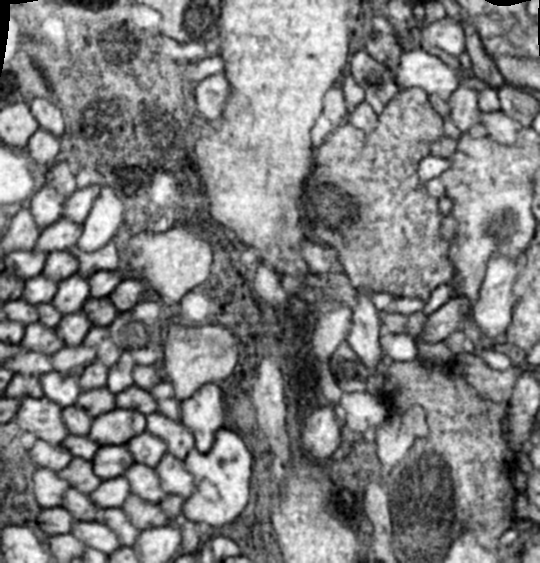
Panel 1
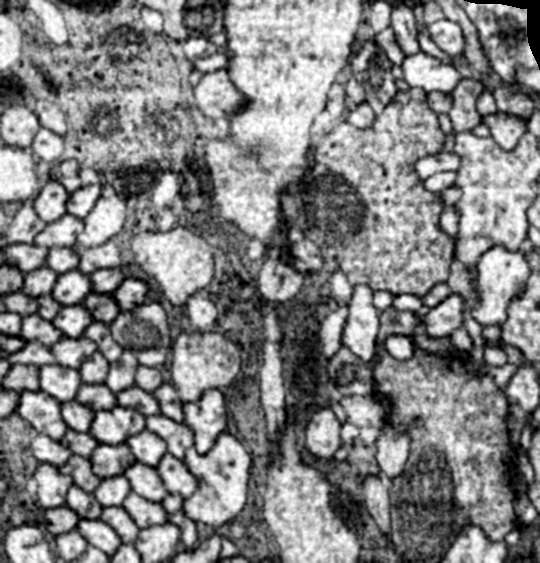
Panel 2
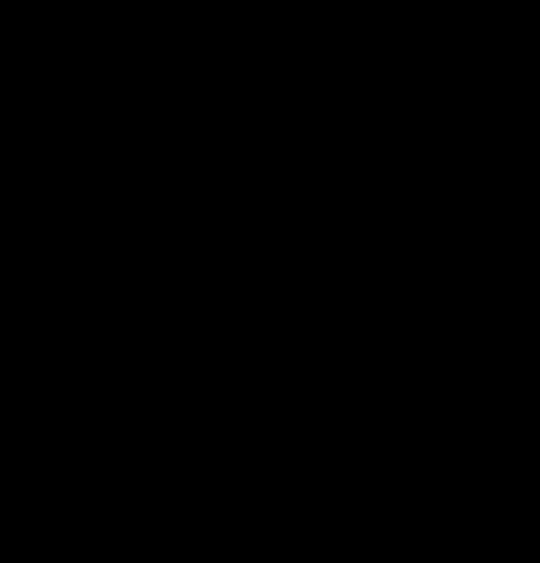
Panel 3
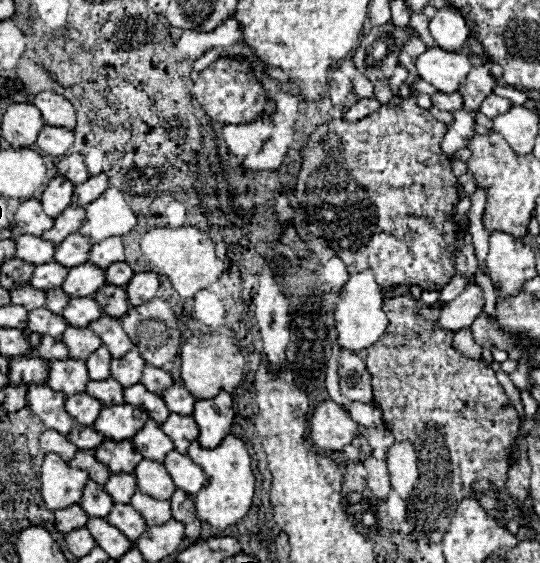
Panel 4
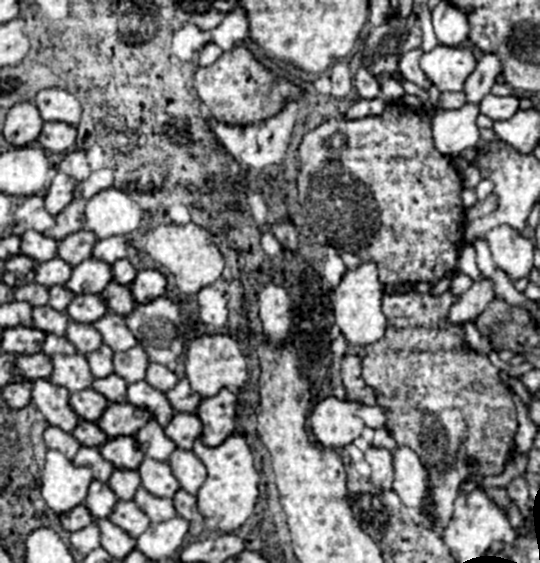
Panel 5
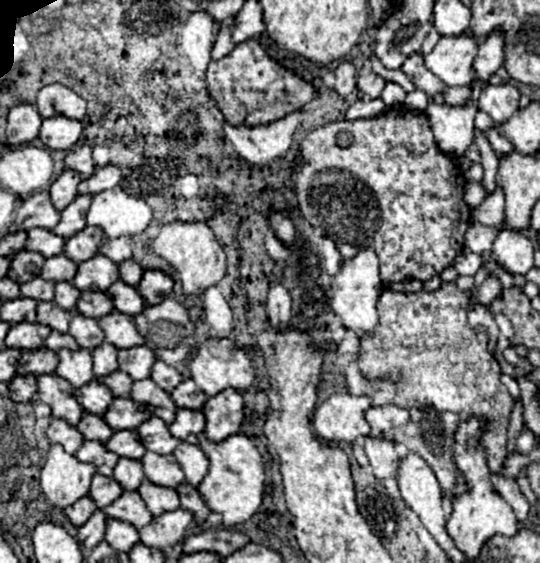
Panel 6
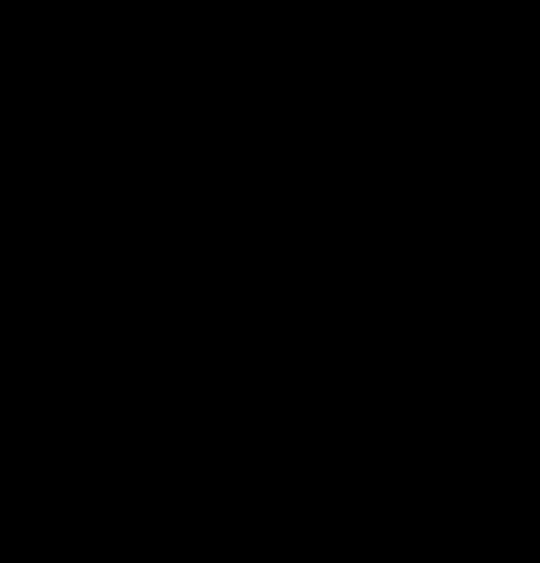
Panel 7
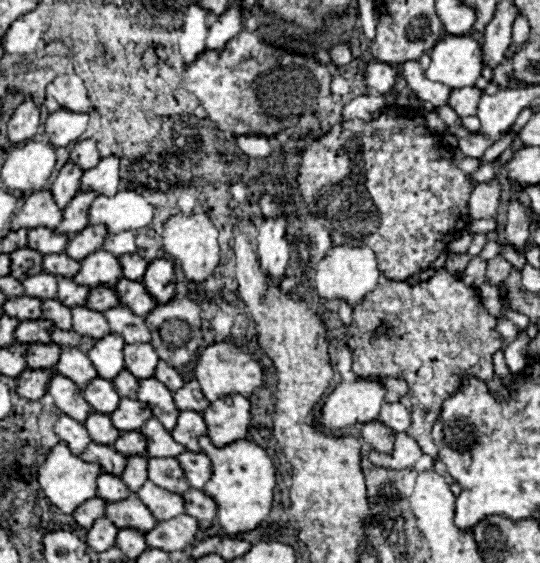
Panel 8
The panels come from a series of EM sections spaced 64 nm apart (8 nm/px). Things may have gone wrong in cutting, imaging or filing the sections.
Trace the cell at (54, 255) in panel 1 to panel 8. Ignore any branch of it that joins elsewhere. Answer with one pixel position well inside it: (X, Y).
(81, 246)

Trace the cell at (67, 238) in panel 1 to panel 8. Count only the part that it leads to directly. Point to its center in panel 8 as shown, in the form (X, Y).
(76, 215)

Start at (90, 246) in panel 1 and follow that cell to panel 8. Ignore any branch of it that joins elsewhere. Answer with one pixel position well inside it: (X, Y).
(128, 211)

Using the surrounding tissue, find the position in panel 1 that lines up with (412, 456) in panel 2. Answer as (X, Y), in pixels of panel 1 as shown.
(413, 454)

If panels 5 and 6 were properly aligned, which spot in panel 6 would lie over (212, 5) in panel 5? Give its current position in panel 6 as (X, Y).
(223, 2)

